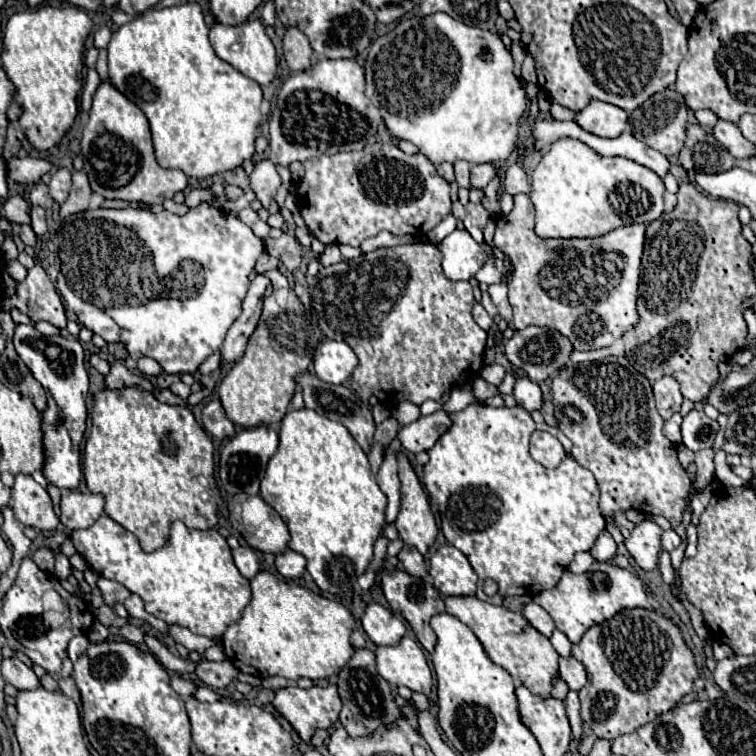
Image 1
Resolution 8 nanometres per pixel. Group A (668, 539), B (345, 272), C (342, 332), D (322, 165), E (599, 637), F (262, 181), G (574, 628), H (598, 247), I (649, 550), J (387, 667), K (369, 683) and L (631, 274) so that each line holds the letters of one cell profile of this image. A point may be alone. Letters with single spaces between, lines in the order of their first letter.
A
B C
D
E
F
G
H L
I
J
K

